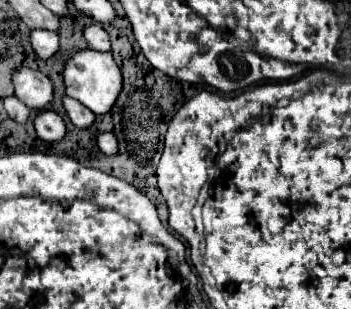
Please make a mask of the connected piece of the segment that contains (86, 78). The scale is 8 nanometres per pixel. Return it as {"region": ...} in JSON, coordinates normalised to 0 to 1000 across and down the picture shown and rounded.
{"region":[[[268,155],[217,162],[188,201],[177,252],[182,252],[188,304],[217,317],[222,330],[234,330],[268,369],[308,362],[325,343],[325,330],[330,330],[330,317],[348,291],[348,233],[330,214],[319,175],[313,168],[285,168],[285,162],[268,162]]]}

